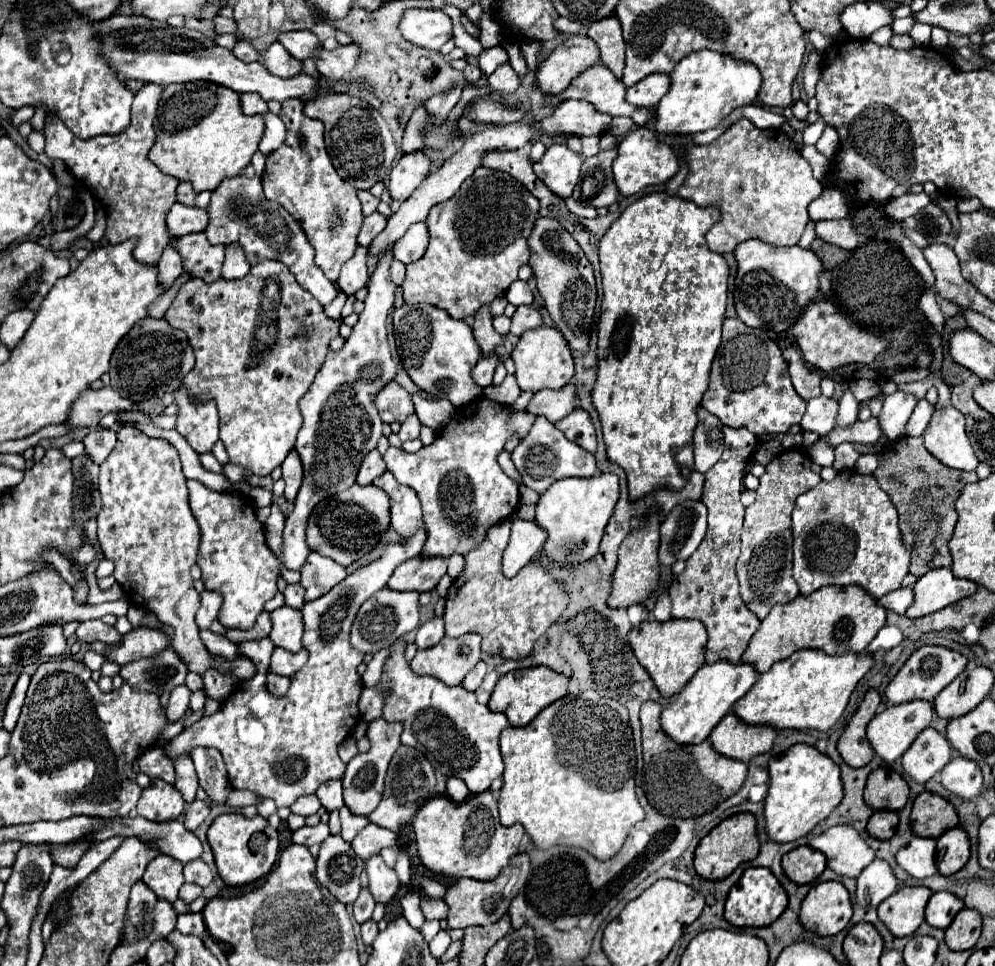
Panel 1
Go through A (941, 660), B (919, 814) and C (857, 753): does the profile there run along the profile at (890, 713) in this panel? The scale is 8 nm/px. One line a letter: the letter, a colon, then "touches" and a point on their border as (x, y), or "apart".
A: touches (910, 701)
B: apart
C: touches (867, 737)

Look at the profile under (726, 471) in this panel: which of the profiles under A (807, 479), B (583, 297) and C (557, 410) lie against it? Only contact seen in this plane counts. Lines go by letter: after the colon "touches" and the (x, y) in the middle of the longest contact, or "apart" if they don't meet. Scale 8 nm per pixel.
A: touches (738, 580)
B: apart
C: apart

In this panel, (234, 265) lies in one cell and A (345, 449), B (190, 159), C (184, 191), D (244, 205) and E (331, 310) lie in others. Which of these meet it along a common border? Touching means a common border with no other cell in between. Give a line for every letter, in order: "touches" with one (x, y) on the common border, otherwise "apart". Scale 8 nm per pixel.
A: apart
B: apart
C: apart
D: touches (241, 248)
E: apart

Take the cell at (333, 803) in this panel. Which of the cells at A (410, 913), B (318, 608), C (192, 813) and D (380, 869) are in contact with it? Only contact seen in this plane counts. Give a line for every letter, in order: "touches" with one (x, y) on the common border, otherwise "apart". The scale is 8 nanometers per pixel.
A: apart
B: touches (324, 782)
C: apart
D: apart

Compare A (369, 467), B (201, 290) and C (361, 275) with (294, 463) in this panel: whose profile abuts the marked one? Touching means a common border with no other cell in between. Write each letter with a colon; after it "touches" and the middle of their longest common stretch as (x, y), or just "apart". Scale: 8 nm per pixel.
A: apart
B: touches (286, 456)
C: apart

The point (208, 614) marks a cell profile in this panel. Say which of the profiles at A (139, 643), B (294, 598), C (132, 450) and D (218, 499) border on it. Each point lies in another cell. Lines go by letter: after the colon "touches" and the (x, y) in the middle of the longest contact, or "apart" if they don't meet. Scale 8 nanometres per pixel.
A: apart
B: apart
C: touches (197, 611)
D: touches (222, 600)

